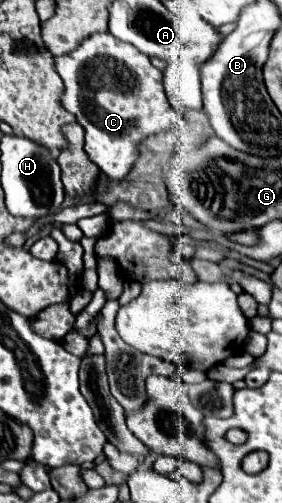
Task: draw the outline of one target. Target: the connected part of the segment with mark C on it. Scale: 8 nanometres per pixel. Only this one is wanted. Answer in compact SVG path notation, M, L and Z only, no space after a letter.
M110 32L88 36L78 48L74 48L74 52L56 56L54 66L64 82L62 106L66 108L66 112L72 112L76 116L76 122L84 128L84 152L110 180L126 178L138 158L138 142L142 138L180 124L178 112L166 98L162 72L150 64L150 58L146 54L142 54L132 44L118 40Z

